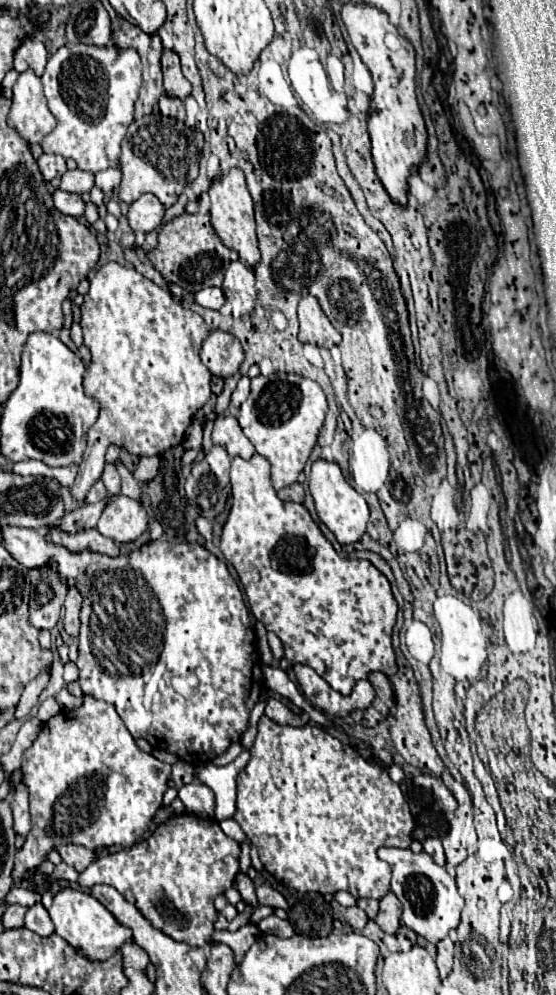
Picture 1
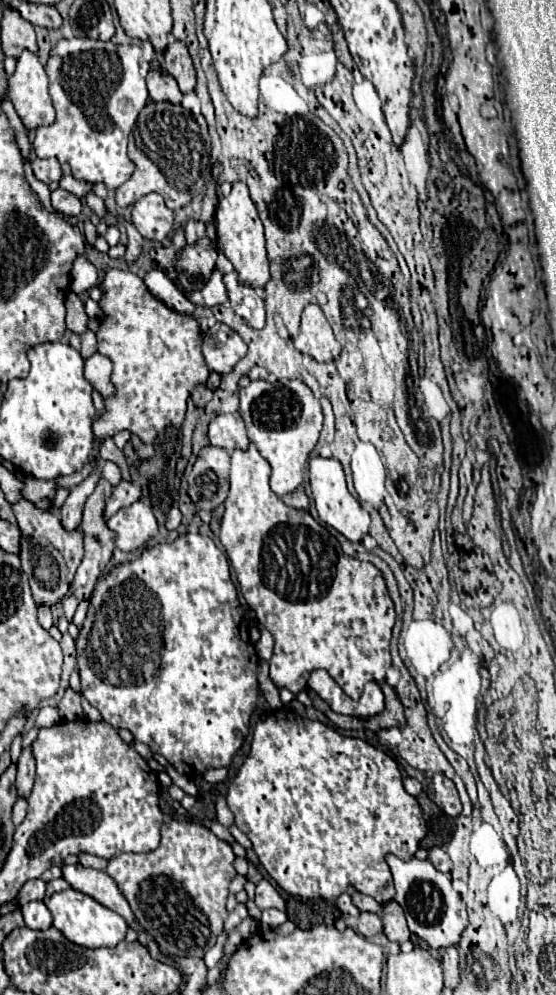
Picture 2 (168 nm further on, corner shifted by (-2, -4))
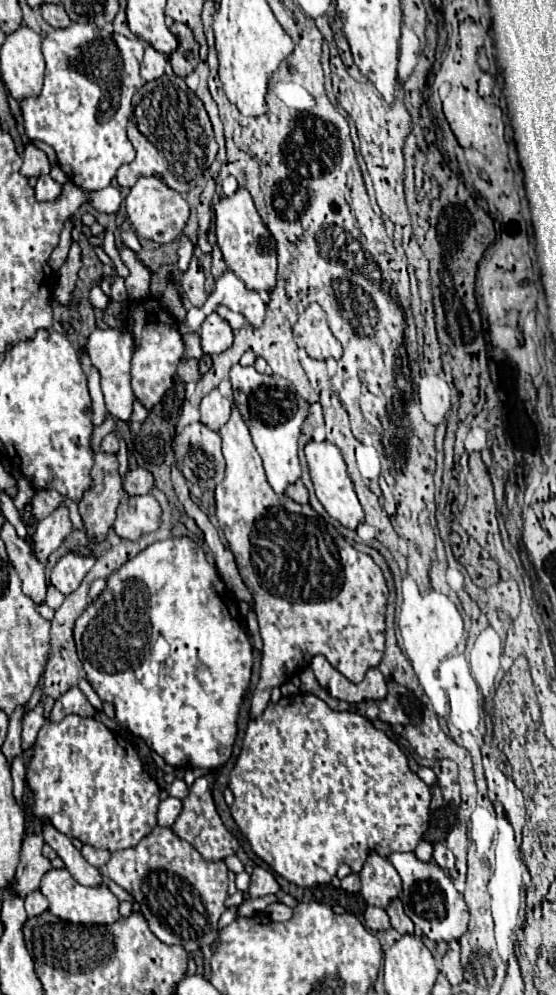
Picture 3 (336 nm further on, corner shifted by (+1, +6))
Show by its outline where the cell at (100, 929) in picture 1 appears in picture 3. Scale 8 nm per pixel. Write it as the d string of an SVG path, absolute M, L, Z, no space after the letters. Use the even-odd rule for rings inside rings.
M66 868L60 870L50 870L44 874L40 892L48 898L50 902L50 912L56 914L62 920L74 922L74 924L114 924L120 914L118 914L118 900L116 896L108 890L108 886L98 886L98 888L88 888L78 884Z

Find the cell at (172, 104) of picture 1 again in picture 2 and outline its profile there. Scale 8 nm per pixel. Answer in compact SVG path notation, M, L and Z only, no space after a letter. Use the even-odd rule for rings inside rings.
M151 70L147 74L147 90L149 90L149 96L157 102L181 102L183 94L175 82L173 76L169 76L165 70Z

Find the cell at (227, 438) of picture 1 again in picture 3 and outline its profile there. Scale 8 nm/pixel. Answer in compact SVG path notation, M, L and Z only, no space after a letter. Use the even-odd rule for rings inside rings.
M212 390L208 396L204 396L202 404L200 404L200 422L204 426L208 426L210 430L218 432L222 428L222 424L226 424L226 420L230 420L230 412L232 412L232 400L222 396L218 390Z

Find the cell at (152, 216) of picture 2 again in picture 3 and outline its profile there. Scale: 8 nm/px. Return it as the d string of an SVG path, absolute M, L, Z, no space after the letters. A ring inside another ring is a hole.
M150 176L150 178L140 178L130 188L130 192L126 196L126 212L128 212L128 220L130 220L132 228L136 230L136 234L140 238L146 238L146 240L152 240L158 244L170 244L172 240L176 240L182 234L184 224L190 214L190 206L178 192L168 188L160 178Z

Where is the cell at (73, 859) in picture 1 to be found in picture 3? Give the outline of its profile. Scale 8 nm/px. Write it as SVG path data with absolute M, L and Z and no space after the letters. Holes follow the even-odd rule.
M82 846L82 856L96 868L102 868L108 858L110 858L110 852L108 850L100 850L100 848L94 848L94 846Z

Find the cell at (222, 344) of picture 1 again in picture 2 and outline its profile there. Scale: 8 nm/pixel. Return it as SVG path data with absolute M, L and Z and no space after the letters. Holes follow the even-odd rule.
M217 322L203 336L203 358L209 370L217 374L227 374L245 356L247 344L243 338L231 330L227 324Z

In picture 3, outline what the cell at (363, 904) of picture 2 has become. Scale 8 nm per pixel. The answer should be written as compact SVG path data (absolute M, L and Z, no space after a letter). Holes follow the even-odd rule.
M350 874L350 876L346 876L344 880L341 881L342 890L346 890L346 892L350 892L350 894L358 894L360 892L360 878L356 876L356 874Z

